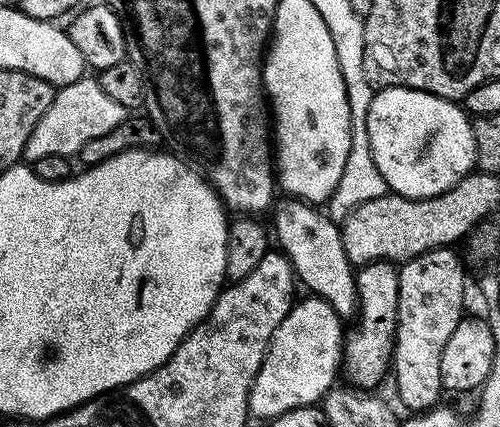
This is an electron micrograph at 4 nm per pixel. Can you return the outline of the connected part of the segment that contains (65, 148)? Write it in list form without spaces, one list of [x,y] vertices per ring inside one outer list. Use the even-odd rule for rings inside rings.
[[[86,74],[81,79],[54,91],[51,106],[47,106],[43,118],[35,122],[31,138],[27,138],[27,146],[23,153],[26,161],[32,162],[52,156],[76,157],[83,150],[83,146],[87,146],[87,142],[91,142],[93,138],[100,138],[103,134],[115,130],[115,126],[125,123],[127,110],[104,92],[100,79],[93,77],[92,80],[91,76]]]

